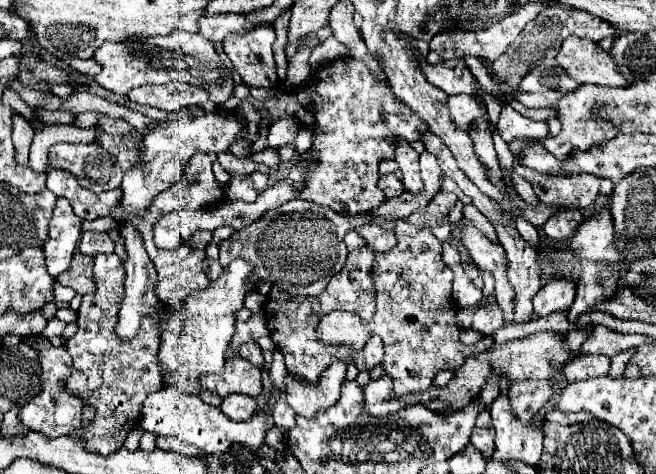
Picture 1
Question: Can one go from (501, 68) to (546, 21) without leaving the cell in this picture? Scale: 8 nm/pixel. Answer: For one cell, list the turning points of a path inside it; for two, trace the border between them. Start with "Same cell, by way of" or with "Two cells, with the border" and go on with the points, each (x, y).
Same cell, by way of (528, 47)

